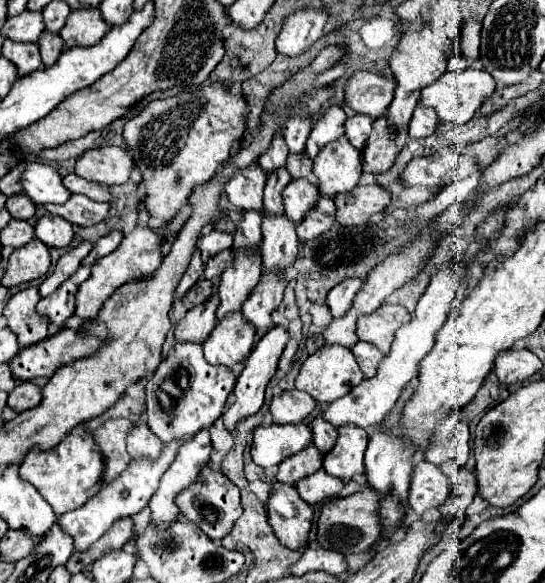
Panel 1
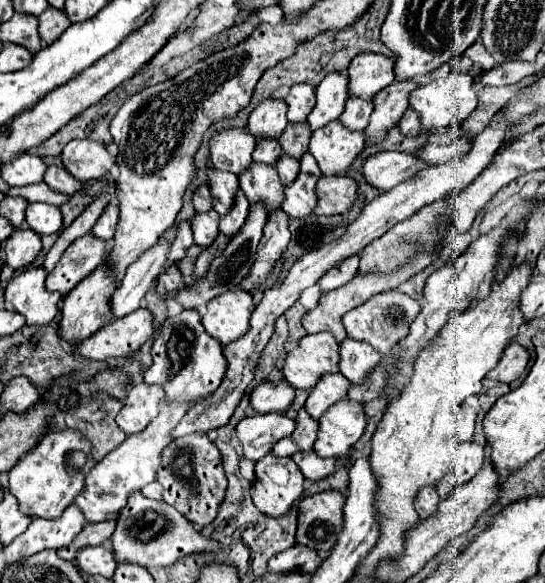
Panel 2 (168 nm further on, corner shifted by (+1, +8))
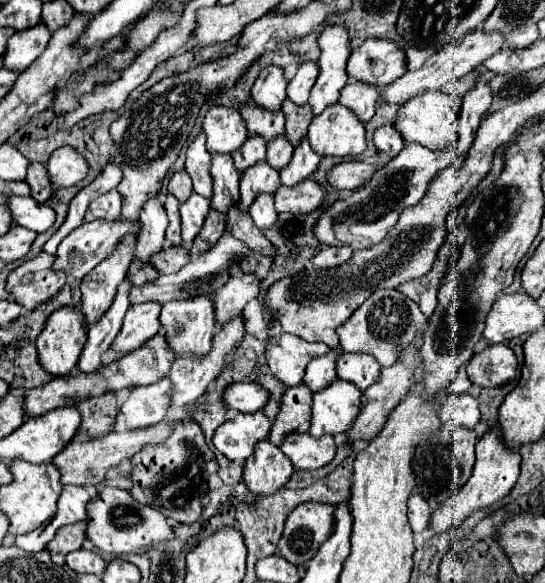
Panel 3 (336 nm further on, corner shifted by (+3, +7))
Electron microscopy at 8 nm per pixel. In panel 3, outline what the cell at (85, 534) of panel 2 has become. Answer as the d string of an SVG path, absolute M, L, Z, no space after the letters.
M87 521L65 525L65 529L61 529L61 533L57 533L57 537L47 545L51 559L57 565L65 565L65 555L81 549L85 539L87 539Z

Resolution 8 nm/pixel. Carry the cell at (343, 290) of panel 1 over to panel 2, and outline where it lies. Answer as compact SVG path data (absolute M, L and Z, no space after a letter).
M355 254L355 256L349 256L347 260L343 260L341 264L337 264L335 268L331 268L331 270L327 270L321 278L319 278L319 288L323 290L323 292L329 292L329 290L333 290L333 288L339 288L339 286L343 286L343 284L347 284L355 274L357 274L357 270L359 270L359 256Z

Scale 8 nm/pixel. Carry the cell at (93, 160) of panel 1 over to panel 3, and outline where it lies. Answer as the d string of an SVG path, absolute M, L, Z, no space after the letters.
M61 147L51 153L47 161L47 171L55 187L71 187L87 177L89 163L81 153L77 153L77 149Z

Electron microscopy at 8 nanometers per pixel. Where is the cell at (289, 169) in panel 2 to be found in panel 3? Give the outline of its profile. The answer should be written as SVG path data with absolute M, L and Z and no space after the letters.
M285 135L267 145L267 161L275 171L281 171L291 161L291 157L293 157L293 147L285 139Z

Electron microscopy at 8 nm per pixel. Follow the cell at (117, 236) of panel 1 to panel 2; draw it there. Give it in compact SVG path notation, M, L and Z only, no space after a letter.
M109 204L107 210L103 210L103 214L99 216L99 220L95 222L93 234L109 242L113 238L113 234L115 234L117 220L119 220L119 208L117 208L117 204Z

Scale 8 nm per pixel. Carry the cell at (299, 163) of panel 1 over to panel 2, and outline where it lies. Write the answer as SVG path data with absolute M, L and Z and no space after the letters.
M307 122L287 124L287 128L283 130L283 136L279 136L279 142L281 142L285 154L289 154L293 158L301 158L307 152L309 138L311 138L311 130L307 128Z

